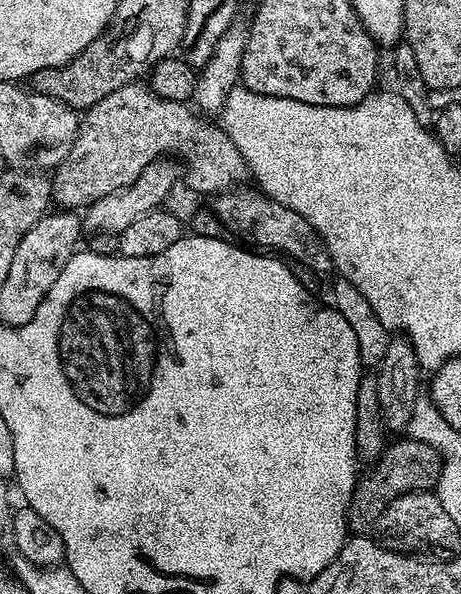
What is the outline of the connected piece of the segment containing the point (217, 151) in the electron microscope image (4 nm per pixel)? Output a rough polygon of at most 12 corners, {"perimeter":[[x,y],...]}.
{"perimeter":[[141,81],[80,116],[52,202],[84,209],[178,151],[183,183],[244,184],[220,125]]}

